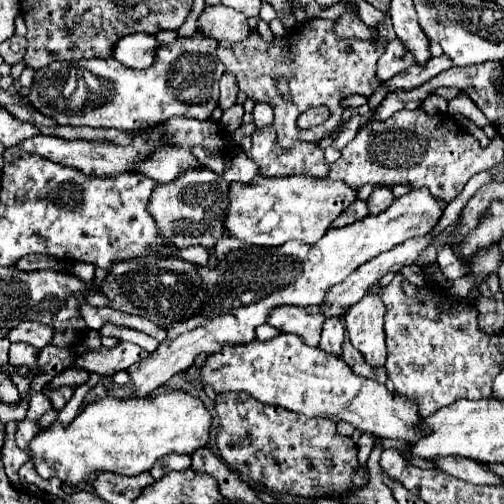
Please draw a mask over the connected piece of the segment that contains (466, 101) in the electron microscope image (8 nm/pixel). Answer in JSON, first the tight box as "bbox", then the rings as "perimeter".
{"bbox":[447,94,491,128],"perimeter":[[[461,94],[459,98],[449,100],[447,112],[453,114],[453,116],[455,116],[455,114],[461,114],[461,116],[465,116],[465,118],[471,118],[479,128],[485,128],[487,124],[491,124],[491,122],[487,120],[487,116],[477,108],[477,104],[475,104],[467,94]]]}

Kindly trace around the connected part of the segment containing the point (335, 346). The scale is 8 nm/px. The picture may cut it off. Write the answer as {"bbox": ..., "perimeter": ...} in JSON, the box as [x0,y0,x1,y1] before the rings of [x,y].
{"bbox":[319,318,345,356],"perimeter":[[[327,318],[321,332],[319,346],[325,348],[325,352],[333,352],[341,356],[341,344],[345,338],[345,324],[341,318]]]}

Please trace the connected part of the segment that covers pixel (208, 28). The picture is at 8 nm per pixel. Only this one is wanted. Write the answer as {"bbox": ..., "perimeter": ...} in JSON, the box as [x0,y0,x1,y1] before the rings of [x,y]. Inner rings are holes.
{"bbox":[197,4,251,42],"perimeter":[[[215,4],[215,6],[205,6],[203,12],[199,14],[197,32],[217,42],[221,40],[237,42],[249,36],[251,28],[247,26],[247,18],[241,12],[227,8],[223,4]]]}

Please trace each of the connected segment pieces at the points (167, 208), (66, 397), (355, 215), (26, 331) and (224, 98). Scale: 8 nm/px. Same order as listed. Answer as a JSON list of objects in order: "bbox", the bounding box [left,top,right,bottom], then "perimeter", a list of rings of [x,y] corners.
[{"bbox":[149,166,227,250],"perimeter":[[[205,166],[187,168],[181,176],[177,176],[177,180],[169,184],[159,184],[149,202],[149,214],[157,220],[161,234],[179,248],[201,244],[211,250],[215,240],[225,230],[223,228],[225,208],[227,208],[227,182],[223,180],[223,176],[215,174]]]},{"bbox":[43,386,73,410],"perimeter":[[[63,386],[59,390],[53,390],[53,392],[49,392],[47,388],[43,388],[43,392],[51,398],[51,404],[53,404],[55,410],[61,410],[71,400],[71,396],[73,396],[73,388],[67,388],[67,386]]]},{"bbox":[333,200,369,228],"perimeter":[[[355,200],[353,204],[349,204],[349,208],[347,210],[343,210],[335,220],[333,220],[333,228],[341,228],[341,226],[347,226],[347,224],[353,224],[353,222],[357,222],[357,220],[361,220],[361,218],[365,218],[369,214],[369,210],[365,208],[365,202],[361,202],[361,200]]]},{"bbox":[7,322,55,350],"perimeter":[[[21,322],[13,330],[9,330],[7,338],[11,342],[25,342],[25,344],[31,344],[37,350],[41,350],[43,346],[53,342],[53,334],[55,334],[55,330],[49,326],[43,326],[37,322]]]},{"bbox":[219,74,239,112],"perimeter":[[[223,74],[223,76],[221,76],[221,96],[219,96],[219,108],[221,108],[223,112],[229,110],[229,108],[235,104],[237,92],[239,92],[239,88],[237,88],[237,82],[233,80],[233,76]]]}]

